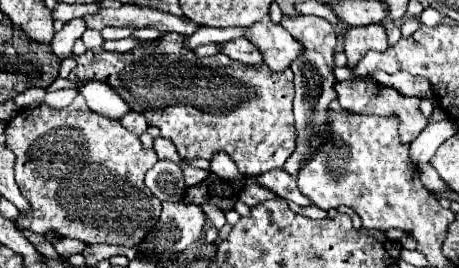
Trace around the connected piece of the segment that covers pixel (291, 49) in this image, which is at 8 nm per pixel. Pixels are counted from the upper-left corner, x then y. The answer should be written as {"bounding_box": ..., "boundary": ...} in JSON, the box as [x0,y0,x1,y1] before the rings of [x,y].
{"bounding_box":[247,16,303,72],"boundary":[[[269,16],[259,24],[253,24],[247,30],[247,38],[263,52],[263,60],[273,72],[283,72],[299,54],[303,54],[303,46],[291,38],[285,28],[271,24]]]}

